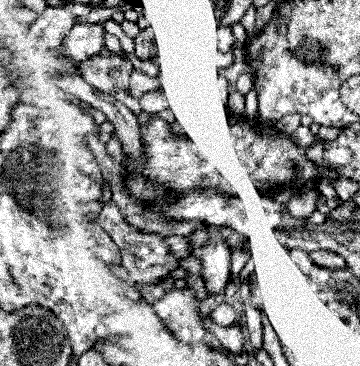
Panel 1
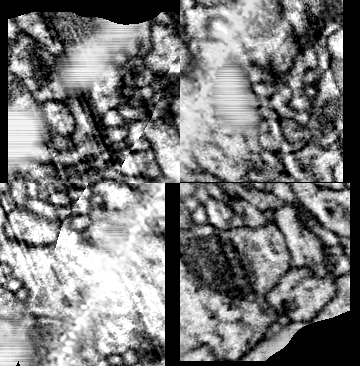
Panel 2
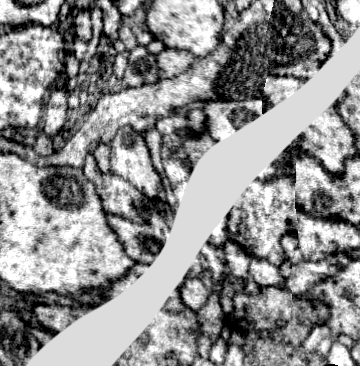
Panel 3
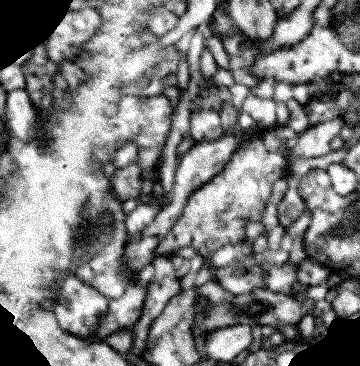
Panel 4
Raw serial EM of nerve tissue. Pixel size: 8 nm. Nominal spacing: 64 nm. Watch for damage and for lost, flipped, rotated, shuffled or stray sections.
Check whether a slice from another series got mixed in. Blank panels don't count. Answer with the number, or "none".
3

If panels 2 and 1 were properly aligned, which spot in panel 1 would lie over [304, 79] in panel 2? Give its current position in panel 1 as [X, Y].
[245, 31]

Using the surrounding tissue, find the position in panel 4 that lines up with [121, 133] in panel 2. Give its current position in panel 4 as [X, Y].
[259, 92]

